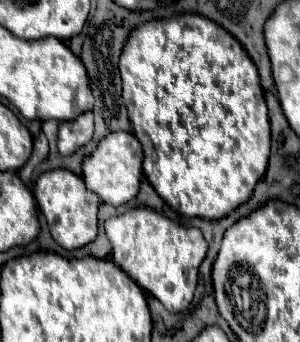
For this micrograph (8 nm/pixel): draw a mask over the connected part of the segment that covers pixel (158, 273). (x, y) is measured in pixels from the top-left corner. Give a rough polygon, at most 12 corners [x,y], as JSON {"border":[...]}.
{"border":[[149,206],[105,220],[113,262],[171,312],[207,242]]}

